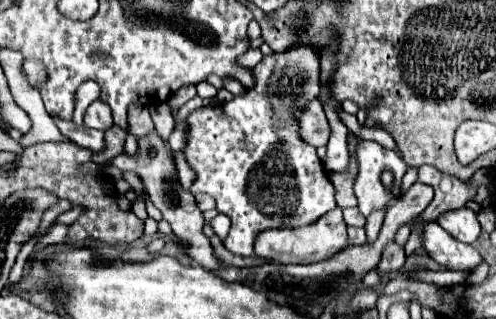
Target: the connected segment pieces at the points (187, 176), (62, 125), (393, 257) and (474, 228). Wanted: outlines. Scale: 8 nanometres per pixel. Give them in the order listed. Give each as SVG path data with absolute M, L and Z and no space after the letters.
M176 152L174 154L174 164L176 164L176 170L178 170L178 180L182 188L189 190L194 180L196 179L196 174L184 160L184 154L182 152Z
M54 118L54 122L60 128L60 132L64 136L68 136L72 142L76 142L78 146L90 148L92 152L102 152L102 148L106 148L102 130L88 130L84 126L76 126L74 122L64 122L64 120L58 120L58 118Z
M388 244L384 248L384 254L382 254L382 260L380 260L380 270L382 272L388 272L388 274L394 274L398 272L406 262L406 256L404 256L404 248L400 248L398 244Z
M458 208L444 212L438 216L438 224L456 240L462 240L466 244L472 244L480 234L480 224L476 218L476 212L470 208Z

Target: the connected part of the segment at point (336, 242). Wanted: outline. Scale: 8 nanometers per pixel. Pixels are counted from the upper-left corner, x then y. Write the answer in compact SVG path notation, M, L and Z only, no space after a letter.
M334 208L314 224L308 224L302 228L274 228L274 230L260 232L258 240L254 242L254 252L256 256L278 264L314 264L336 256L346 246L348 246L346 222L342 218L342 210Z

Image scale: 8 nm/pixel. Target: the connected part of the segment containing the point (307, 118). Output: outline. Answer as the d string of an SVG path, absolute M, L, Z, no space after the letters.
M312 100L300 116L300 136L312 146L326 146L330 136L330 126L320 100Z

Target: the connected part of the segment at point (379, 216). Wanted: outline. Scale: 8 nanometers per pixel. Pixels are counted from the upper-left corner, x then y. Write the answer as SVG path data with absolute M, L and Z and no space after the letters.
M388 206L382 208L382 210L374 210L374 212L366 218L366 226L364 226L364 228L366 228L366 234L368 234L368 242L374 242L374 240L376 240L378 232L380 232L380 228L382 228L386 210L388 210Z

